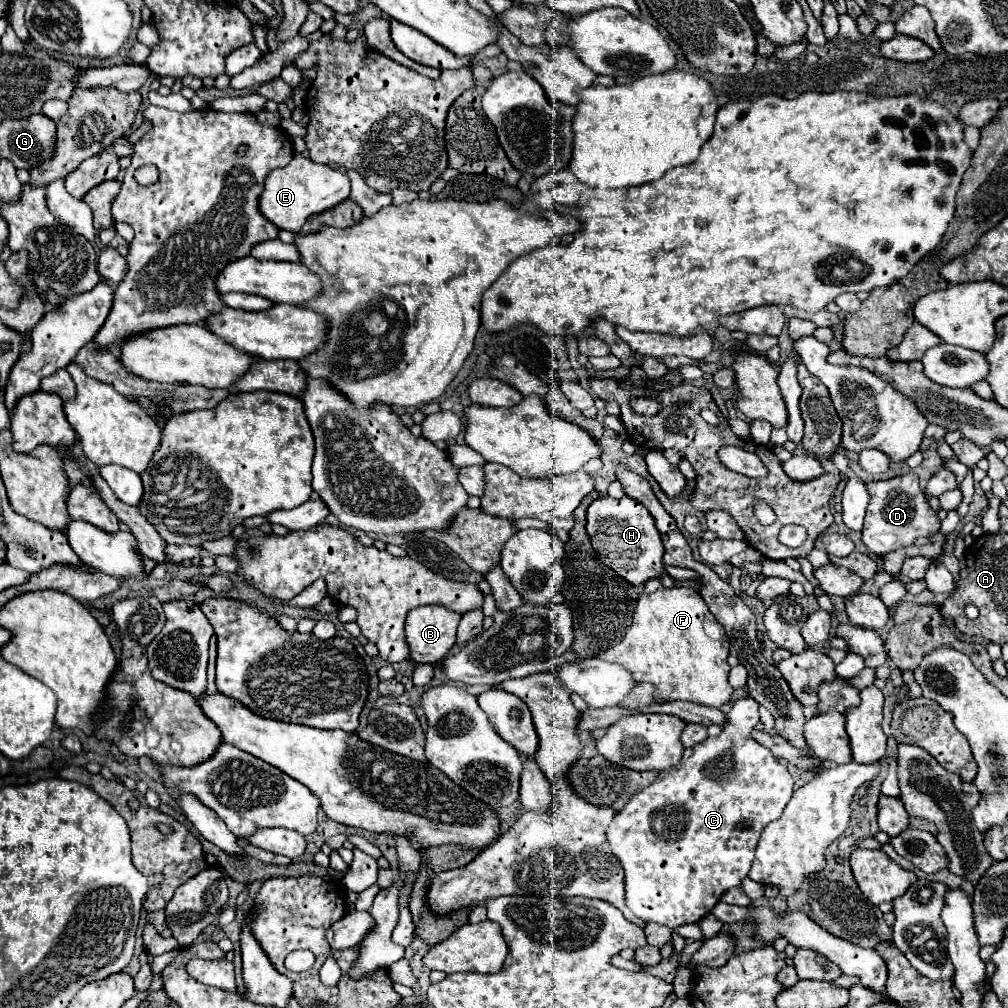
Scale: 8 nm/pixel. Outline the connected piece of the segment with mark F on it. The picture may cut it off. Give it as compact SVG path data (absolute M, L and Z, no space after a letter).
M660 587L654 593L642 593L636 605L634 621L632 627L626 631L620 643L602 649L596 657L618 663L624 669L632 673L632 679L636 683L652 683L656 687L654 691L654 701L656 703L666 703L666 701L690 701L698 705L708 705L708 707L722 707L730 703L734 689L730 687L728 675L730 665L728 665L728 637L724 627L716 621L716 617L710 613L706 607L704 599L700 593L688 587Z

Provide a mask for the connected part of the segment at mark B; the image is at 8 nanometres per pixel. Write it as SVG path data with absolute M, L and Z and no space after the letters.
M426 605L416 607L406 617L406 641L412 649L412 661L414 663L436 663L448 655L448 651L456 643L456 627L460 621L460 613L454 613L440 605Z

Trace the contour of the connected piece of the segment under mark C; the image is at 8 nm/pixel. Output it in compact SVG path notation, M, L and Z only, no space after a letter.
M752 697L736 699L726 715L728 721L722 733L692 747L690 755L684 749L680 763L660 771L654 783L636 793L606 829L612 853L624 869L626 907L642 921L656 921L670 929L698 923L712 911L724 891L738 887L748 875L762 829L782 817L794 791L794 779L772 751L754 743L750 733L760 721L758 709L760 705Z

